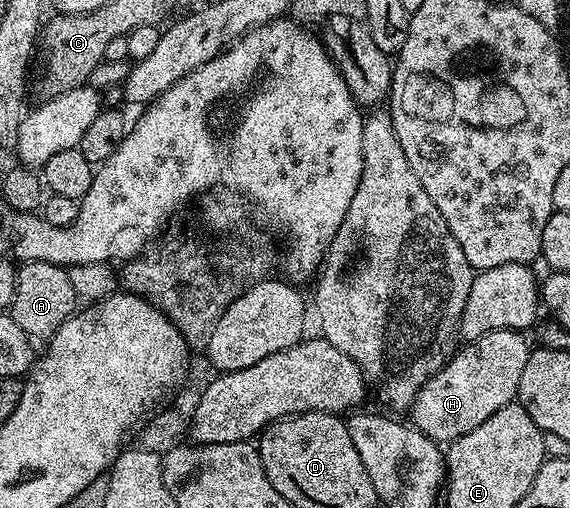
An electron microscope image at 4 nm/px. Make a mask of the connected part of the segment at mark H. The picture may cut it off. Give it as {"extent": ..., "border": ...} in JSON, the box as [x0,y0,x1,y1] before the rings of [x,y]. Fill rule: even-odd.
{"extent":[409,331,532,445],"border":[[[494,331],[485,333],[485,337],[470,340],[467,347],[460,346],[455,354],[419,390],[419,395],[409,408],[410,426],[434,439],[439,445],[449,445],[457,437],[465,437],[477,425],[482,425],[497,413],[497,409],[505,409],[505,405],[516,402],[521,385],[521,372],[525,369],[525,361],[529,361],[532,348],[527,347],[528,336],[521,331]]]}

